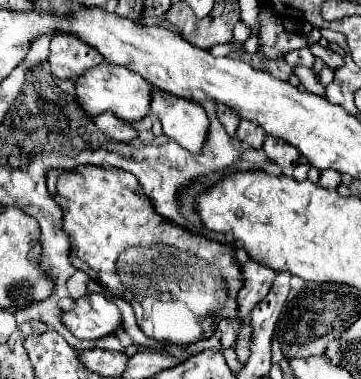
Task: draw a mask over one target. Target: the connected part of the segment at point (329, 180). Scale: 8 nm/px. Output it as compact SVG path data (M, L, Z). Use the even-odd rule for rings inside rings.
M321 170L321 178L319 178L319 186L323 188L337 188L341 184L341 174L335 170Z

